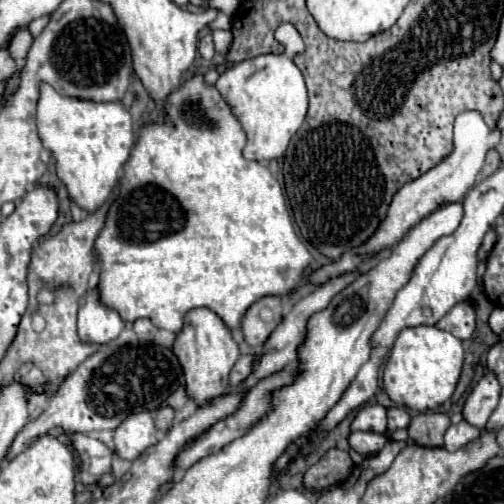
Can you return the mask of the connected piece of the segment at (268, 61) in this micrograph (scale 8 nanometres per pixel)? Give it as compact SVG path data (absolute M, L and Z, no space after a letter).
M266 53L254 59L236 63L228 67L216 81L218 91L232 105L232 111L242 123L242 129L248 135L244 147L244 157L254 161L280 159L286 153L286 147L292 135L302 125L308 111L308 95L300 69L294 61L282 53Z

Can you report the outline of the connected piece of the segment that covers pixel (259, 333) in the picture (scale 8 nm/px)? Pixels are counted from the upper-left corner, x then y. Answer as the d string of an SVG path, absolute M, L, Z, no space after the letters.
M268 295L248 307L248 311L242 317L240 329L244 333L246 343L260 349L280 321L282 321L282 301L280 297Z

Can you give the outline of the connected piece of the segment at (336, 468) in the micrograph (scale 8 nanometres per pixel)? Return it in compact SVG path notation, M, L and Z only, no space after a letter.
M330 449L316 465L312 465L304 475L304 485L308 489L326 489L340 485L352 471L354 463L346 451Z

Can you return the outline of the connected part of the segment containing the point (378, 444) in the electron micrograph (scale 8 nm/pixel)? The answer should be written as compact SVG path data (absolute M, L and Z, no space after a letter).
M356 431L356 433L350 433L350 447L358 453L358 455L362 455L362 457L372 457L372 455L376 455L382 447L384 447L384 443L388 441L386 439L386 435L380 435L380 433L364 433L364 431Z

